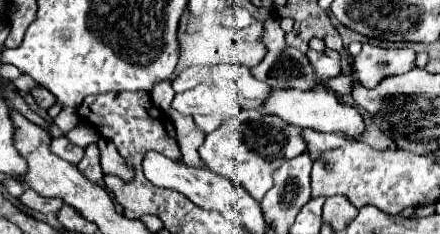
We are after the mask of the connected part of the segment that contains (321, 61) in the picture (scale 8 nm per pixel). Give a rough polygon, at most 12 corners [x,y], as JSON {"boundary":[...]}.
{"boundary":[[307,51],[317,79],[341,73],[341,61],[319,51]]}

